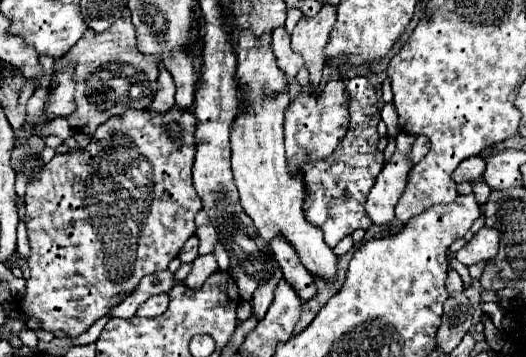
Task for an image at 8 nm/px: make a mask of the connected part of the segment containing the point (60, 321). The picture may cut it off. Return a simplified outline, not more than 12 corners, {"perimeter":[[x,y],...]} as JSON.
{"perimeter":[[126,111],[26,187],[18,299],[78,337],[196,231],[192,111]]}

